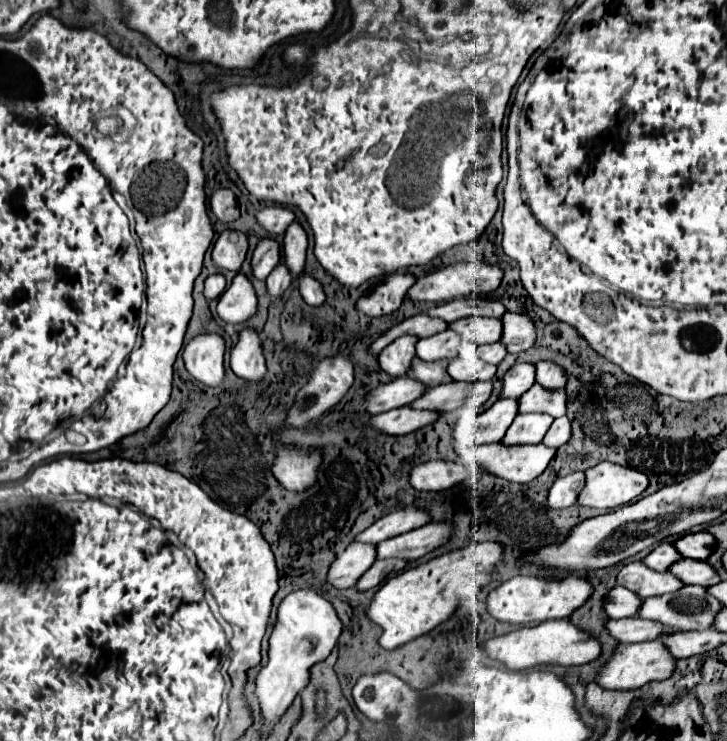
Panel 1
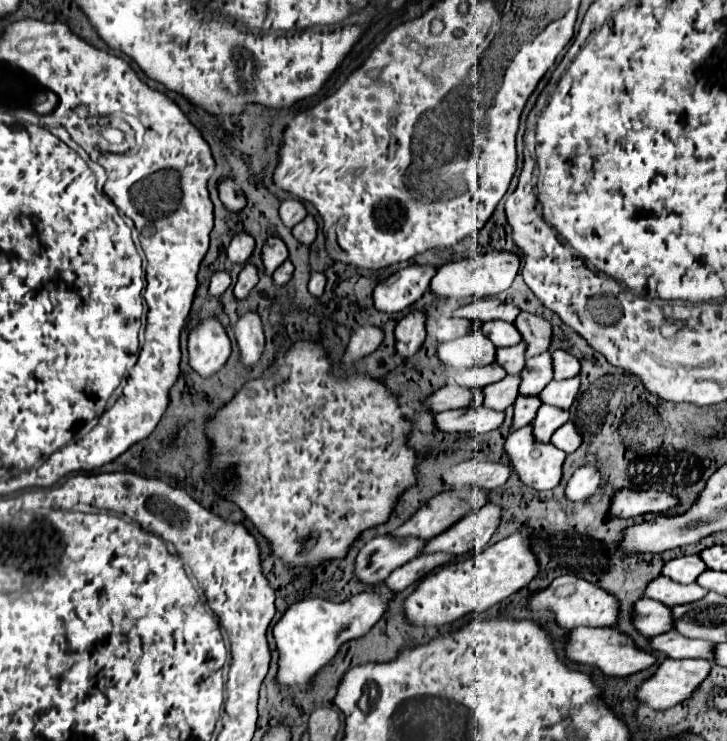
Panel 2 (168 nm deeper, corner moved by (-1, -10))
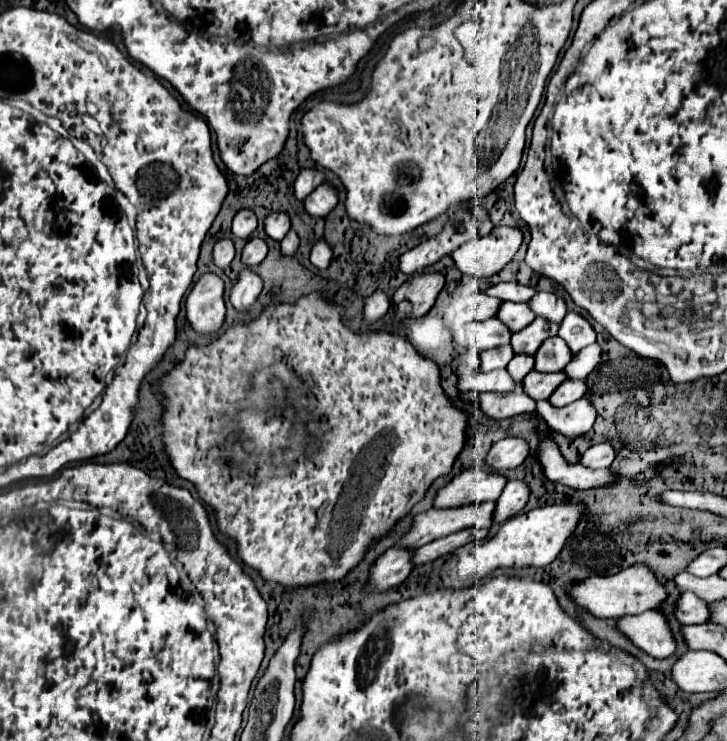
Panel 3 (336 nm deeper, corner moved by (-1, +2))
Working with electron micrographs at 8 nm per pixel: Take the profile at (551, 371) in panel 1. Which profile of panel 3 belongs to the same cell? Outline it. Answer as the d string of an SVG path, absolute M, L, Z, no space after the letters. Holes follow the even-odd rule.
M568 312L560 324L558 336L568 344L570 352L576 356L582 348L596 342L596 332L592 326L576 312Z

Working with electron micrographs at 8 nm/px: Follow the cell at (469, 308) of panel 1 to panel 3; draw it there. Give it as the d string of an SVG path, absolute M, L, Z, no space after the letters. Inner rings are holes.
M508 282L508 284L490 286L486 290L486 294L494 296L494 298L500 298L500 300L510 300L510 302L526 302L526 300L530 300L530 296L536 294L536 290L532 286L522 286L522 284Z

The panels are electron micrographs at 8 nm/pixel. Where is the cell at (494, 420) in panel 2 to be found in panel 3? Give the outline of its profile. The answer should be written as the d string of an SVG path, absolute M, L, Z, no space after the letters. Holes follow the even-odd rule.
M522 390L478 394L476 402L480 404L484 416L494 418L494 420L502 420L502 418L510 418L510 416L516 416L516 414L536 410L536 402L530 400Z

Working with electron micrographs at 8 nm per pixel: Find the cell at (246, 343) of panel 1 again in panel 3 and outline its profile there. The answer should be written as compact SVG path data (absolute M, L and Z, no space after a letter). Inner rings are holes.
M252 270L240 272L238 282L232 288L230 302L238 312L250 312L262 292L262 280Z

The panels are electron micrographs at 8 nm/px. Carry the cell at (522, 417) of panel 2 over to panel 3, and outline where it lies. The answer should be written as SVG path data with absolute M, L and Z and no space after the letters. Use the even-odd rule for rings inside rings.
M530 372L522 380L522 390L532 398L532 400L548 400L554 388L566 380L564 372L554 372L554 374L540 374L540 372Z

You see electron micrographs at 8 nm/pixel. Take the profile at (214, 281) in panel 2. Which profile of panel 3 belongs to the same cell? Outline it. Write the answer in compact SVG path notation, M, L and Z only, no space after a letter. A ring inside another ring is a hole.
M218 240L216 246L214 246L214 264L218 268L226 270L232 260L234 260L234 244L232 244L232 240Z

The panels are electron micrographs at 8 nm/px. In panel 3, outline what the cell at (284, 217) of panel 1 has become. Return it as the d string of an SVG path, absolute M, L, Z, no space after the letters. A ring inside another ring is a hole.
M302 170L294 182L294 196L302 202L316 186L320 186L324 174L320 170Z

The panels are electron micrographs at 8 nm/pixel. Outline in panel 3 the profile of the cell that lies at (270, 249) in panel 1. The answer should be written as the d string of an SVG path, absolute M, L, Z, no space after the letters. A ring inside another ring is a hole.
M274 212L264 220L264 228L272 240L282 240L286 236L286 232L290 230L290 218L288 218L288 214Z

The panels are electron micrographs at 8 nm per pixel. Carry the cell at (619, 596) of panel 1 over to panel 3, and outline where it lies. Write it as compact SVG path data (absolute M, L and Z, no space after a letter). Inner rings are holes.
M684 592L676 600L674 616L680 624L702 624L708 620L708 604L696 598L692 592Z

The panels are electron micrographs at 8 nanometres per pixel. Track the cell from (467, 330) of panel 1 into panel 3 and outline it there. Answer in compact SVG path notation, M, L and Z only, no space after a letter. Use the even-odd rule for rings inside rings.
M502 302L496 318L506 324L512 332L518 332L522 328L526 328L530 322L534 322L534 312L530 312L530 308L526 308L526 304L516 304L516 302Z

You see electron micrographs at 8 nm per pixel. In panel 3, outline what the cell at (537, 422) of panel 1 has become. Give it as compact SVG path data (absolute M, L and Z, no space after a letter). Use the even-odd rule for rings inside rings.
M566 380L564 384L560 384L554 394L548 398L548 402L554 406L554 408L562 408L562 406L568 406L572 404L574 400L582 398L586 392L586 384L584 380Z

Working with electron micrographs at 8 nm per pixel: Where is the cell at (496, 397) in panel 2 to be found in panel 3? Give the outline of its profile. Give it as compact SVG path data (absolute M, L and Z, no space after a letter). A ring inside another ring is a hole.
M518 354L518 356L514 356L514 358L510 360L510 364L506 366L506 370L508 370L508 374L514 378L514 382L518 384L518 382L522 382L522 378L532 370L532 364L534 364L532 356Z

